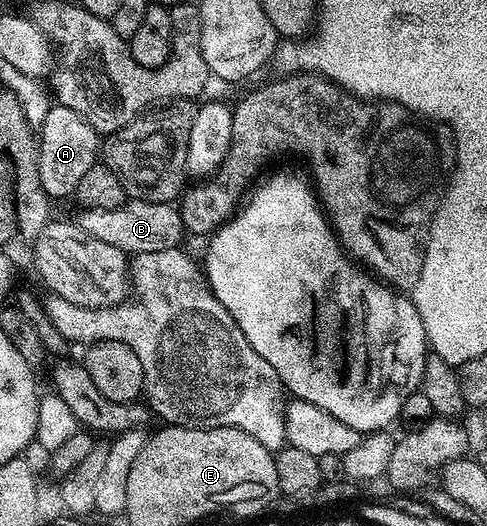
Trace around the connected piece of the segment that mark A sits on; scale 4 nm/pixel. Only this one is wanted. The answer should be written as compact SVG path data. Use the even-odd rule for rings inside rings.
M52 104L39 122L37 166L41 188L49 199L71 199L82 181L82 176L86 176L86 172L90 172L90 168L98 160L102 150L101 135L89 122L82 120L78 112L70 112L70 108L59 104Z

